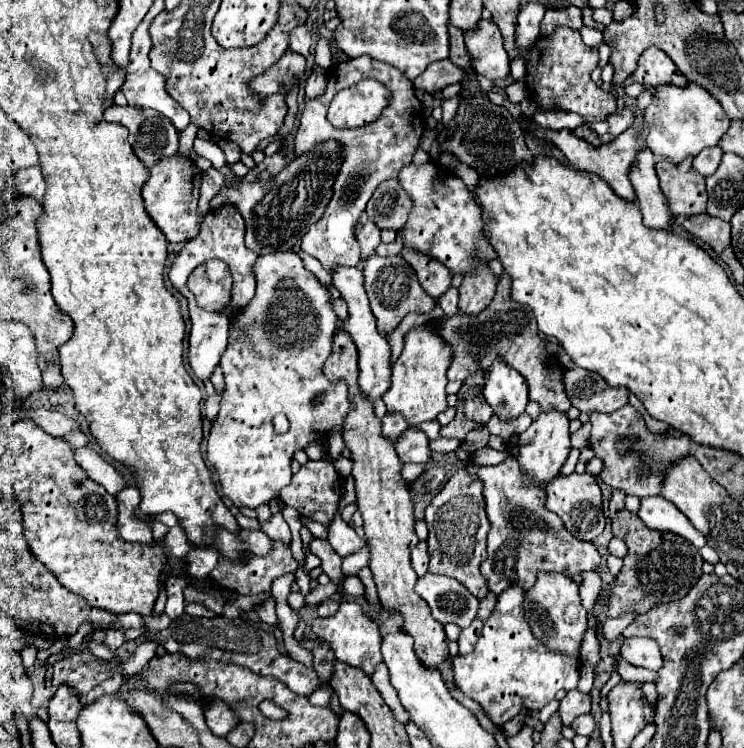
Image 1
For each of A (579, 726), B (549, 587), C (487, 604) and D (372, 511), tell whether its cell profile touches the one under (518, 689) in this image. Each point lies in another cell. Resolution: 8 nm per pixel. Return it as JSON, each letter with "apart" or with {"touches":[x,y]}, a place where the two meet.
{"A":"apart","B":{"touches":[538,639]},"C":{"touches":[493,609]},"D":{"touches":[452,673]}}

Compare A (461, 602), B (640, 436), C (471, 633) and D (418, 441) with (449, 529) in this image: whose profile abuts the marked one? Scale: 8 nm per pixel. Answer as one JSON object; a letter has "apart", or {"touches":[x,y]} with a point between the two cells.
{"A":{"touches":[458,581]},"B":"apart","C":"apart","D":"apart"}

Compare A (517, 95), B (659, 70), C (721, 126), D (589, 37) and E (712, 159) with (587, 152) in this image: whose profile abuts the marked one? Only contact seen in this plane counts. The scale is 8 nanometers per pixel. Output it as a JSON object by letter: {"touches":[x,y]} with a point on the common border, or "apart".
{"A":"apart","B":"apart","C":{"touches":[647,132]},"D":"apart","E":"apart"}

